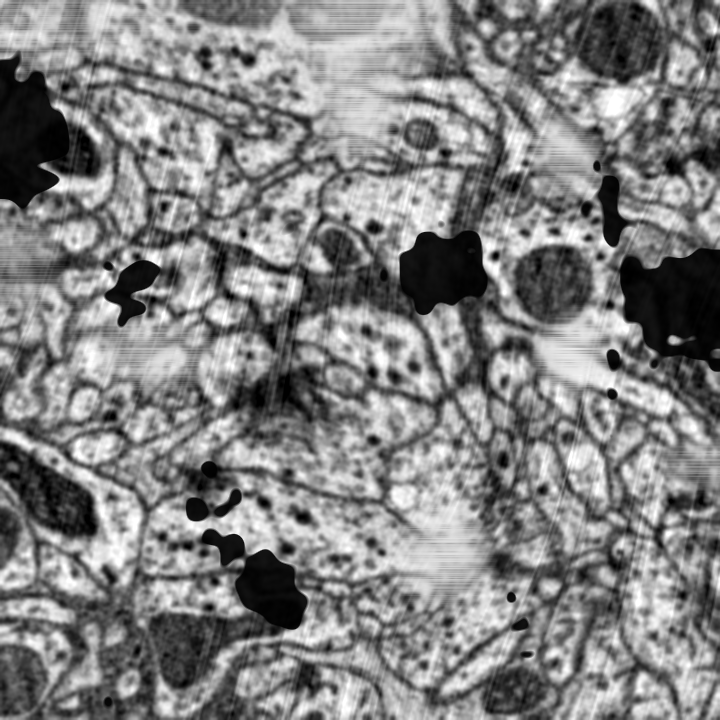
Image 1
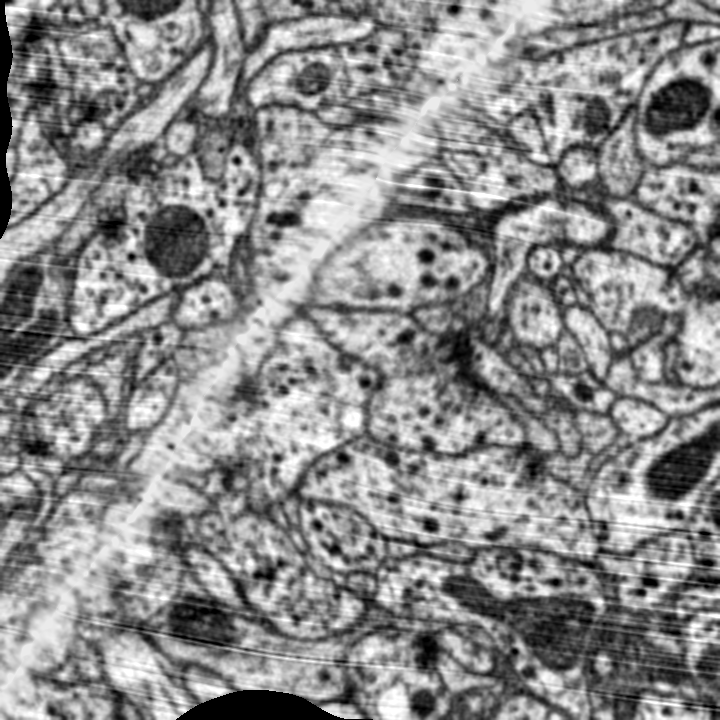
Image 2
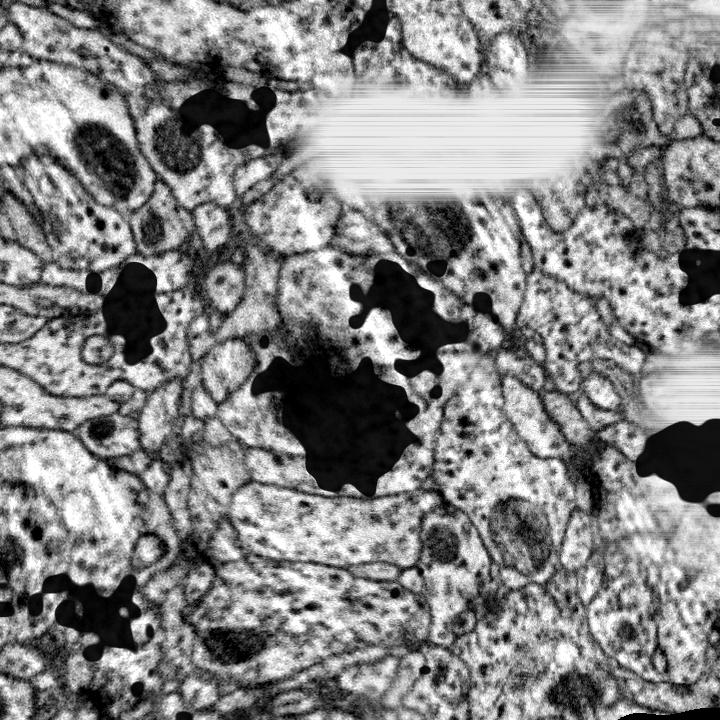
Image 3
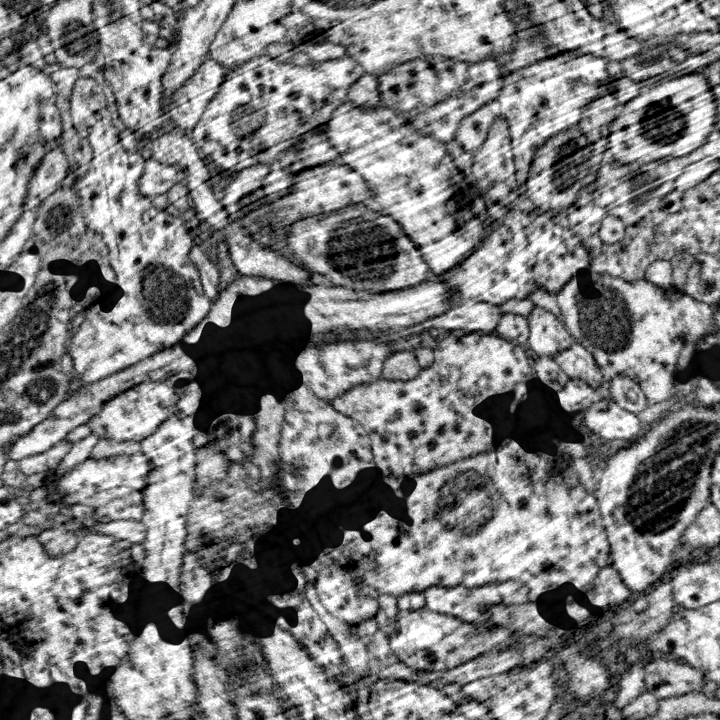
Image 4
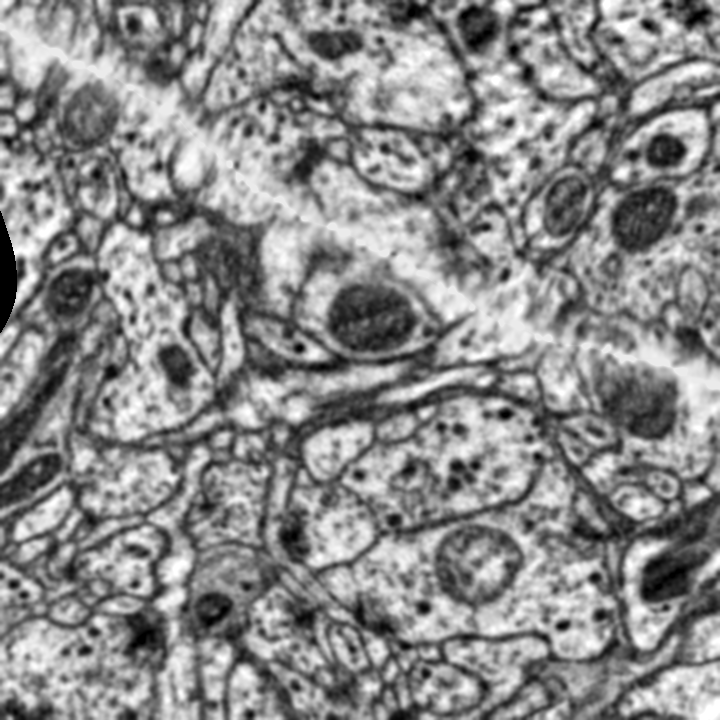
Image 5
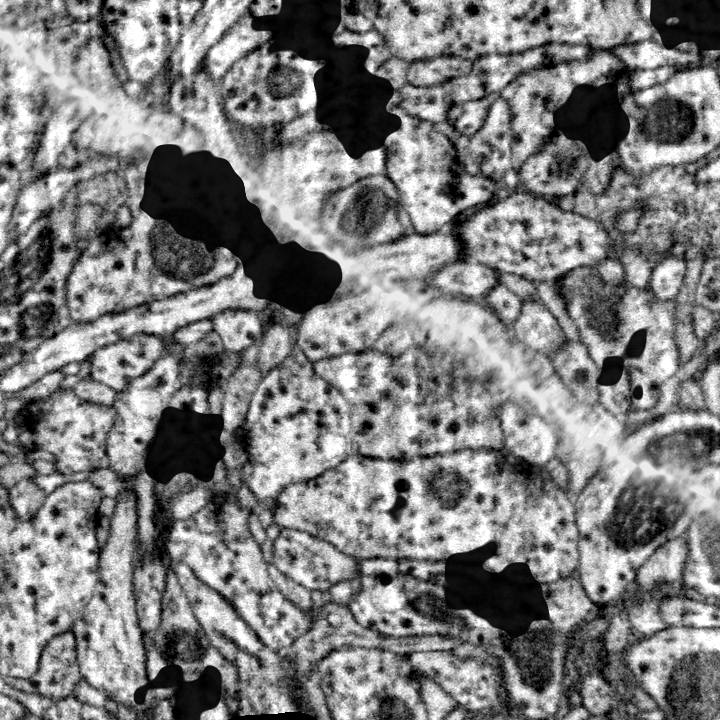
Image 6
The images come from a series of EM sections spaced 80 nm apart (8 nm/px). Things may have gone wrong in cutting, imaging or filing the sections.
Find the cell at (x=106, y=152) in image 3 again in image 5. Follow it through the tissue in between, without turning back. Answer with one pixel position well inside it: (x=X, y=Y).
(x=673, y=144)

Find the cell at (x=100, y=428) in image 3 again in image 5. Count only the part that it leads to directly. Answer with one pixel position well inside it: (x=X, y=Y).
(x=634, y=502)

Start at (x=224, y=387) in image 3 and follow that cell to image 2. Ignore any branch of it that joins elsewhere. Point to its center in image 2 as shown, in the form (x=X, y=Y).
(x=533, y=313)

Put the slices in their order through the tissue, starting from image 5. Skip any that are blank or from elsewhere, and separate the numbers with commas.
5, 4, 6, 1, 2, 3

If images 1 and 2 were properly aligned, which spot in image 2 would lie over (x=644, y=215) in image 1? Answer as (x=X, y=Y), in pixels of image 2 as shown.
(x=108, y=163)

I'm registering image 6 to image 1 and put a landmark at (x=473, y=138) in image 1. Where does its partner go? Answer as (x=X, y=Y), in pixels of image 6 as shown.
(x=237, y=82)

